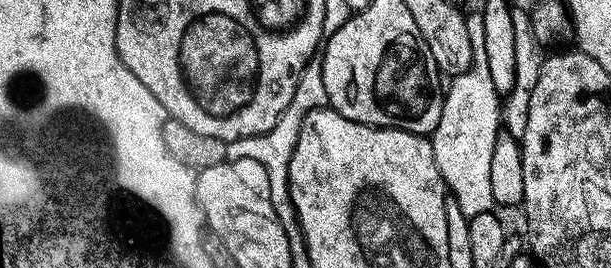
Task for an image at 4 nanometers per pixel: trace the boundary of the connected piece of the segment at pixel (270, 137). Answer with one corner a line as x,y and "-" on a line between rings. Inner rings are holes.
313,79
313,82
309,85
309,93
310,97
304,97
304,95
294,97
293,102
283,111
283,115
279,115
279,119
275,123
275,127
271,127
271,131
267,131
258,137
248,137
247,139
228,142
226,147
226,155
229,159
250,157
259,163
263,163
263,167
267,171
267,179
271,183
271,199
277,212
277,218
286,223
292,222
295,217
293,201
289,197
291,155
295,151
299,131
303,128
303,119
309,114
310,109
322,104
325,88
320,79

